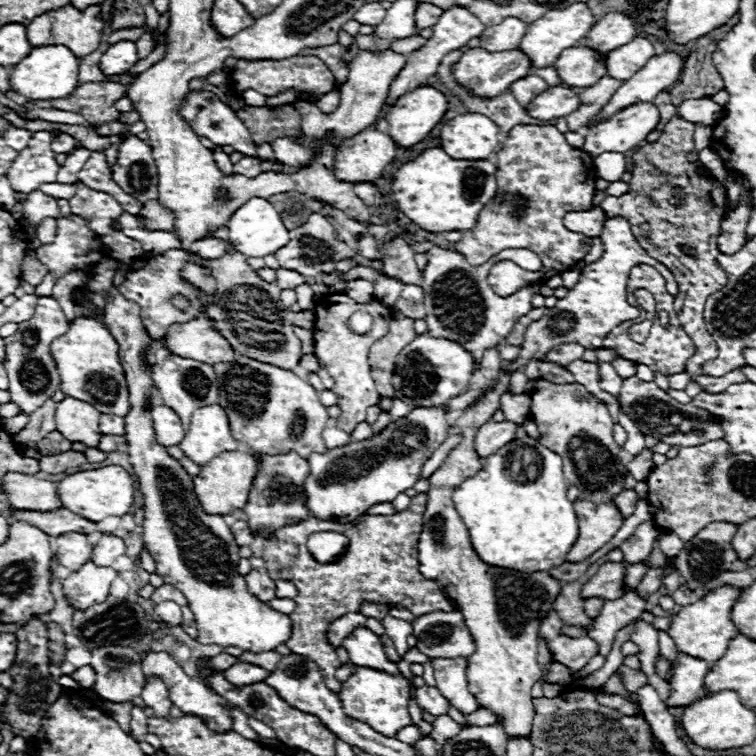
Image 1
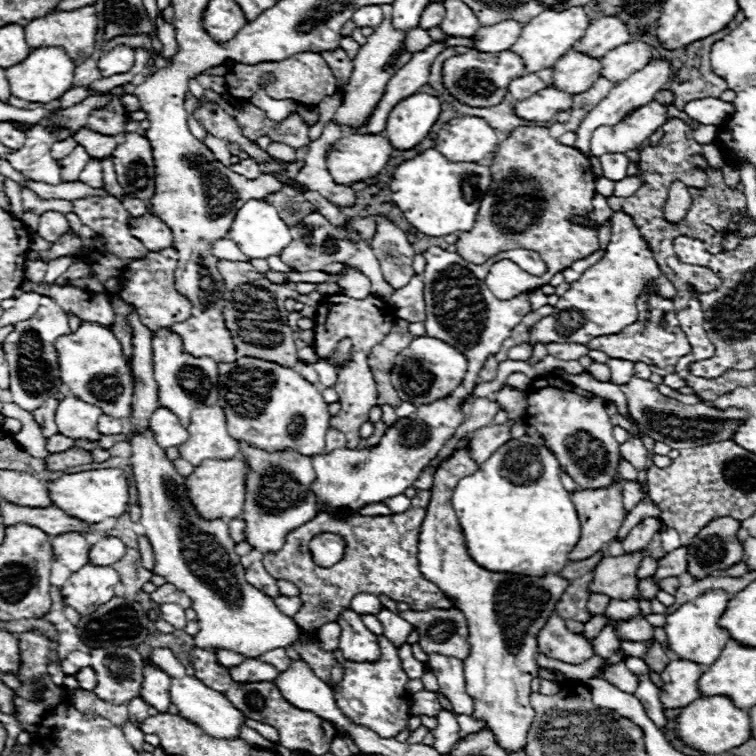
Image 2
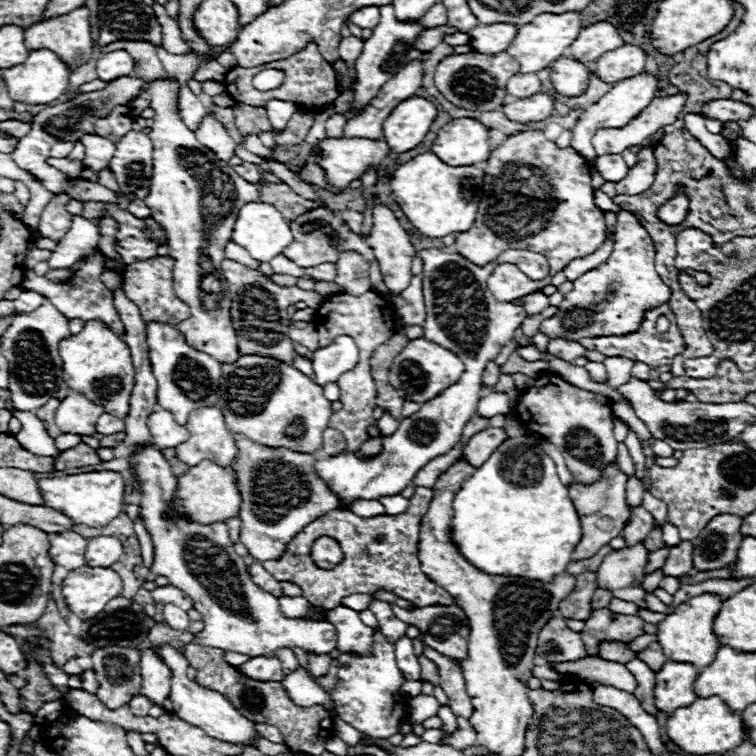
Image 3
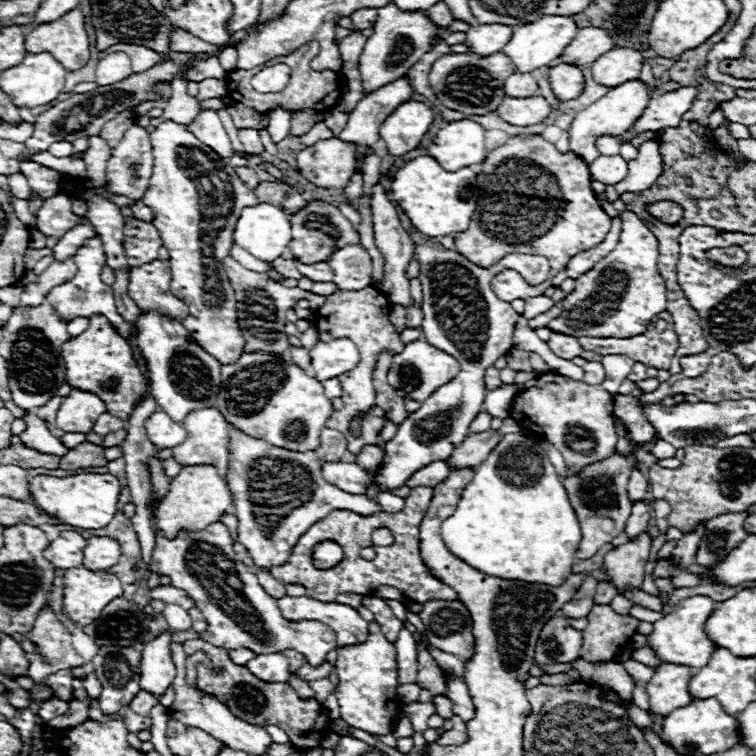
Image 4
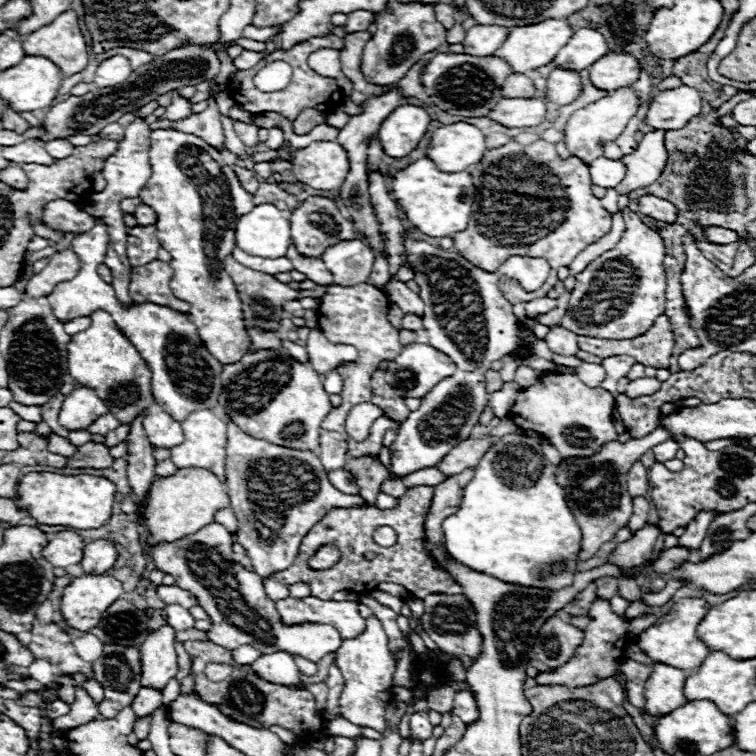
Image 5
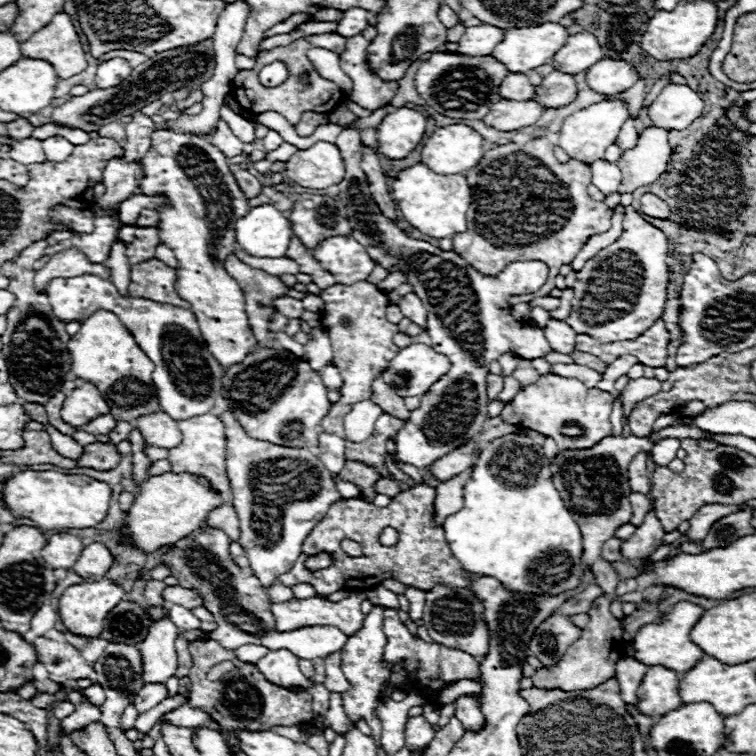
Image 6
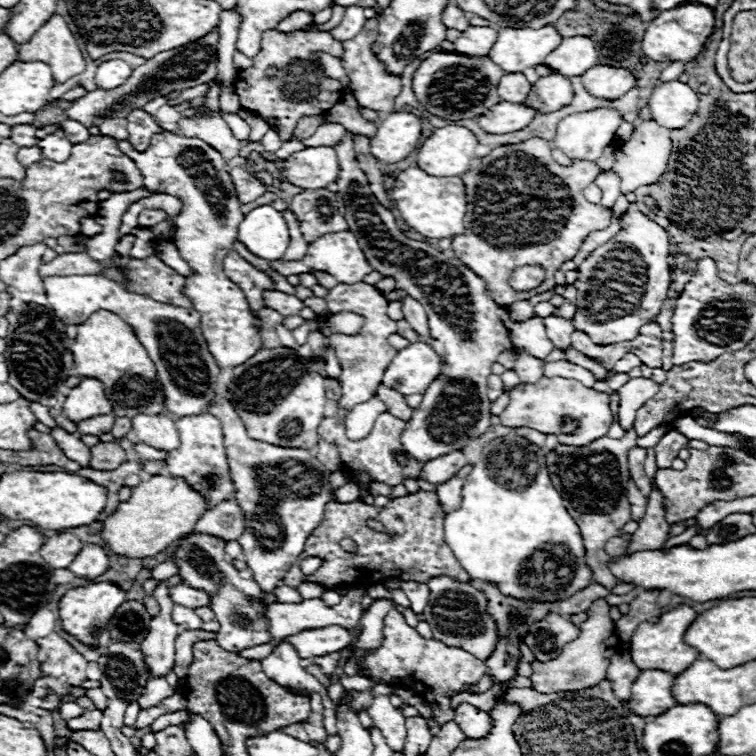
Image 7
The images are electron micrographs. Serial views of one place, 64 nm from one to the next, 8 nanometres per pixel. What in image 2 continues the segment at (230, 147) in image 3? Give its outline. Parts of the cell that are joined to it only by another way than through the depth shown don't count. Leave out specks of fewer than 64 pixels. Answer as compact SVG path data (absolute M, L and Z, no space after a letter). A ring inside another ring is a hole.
M210 134L206 136L206 146L212 150L212 154L214 154L214 158L218 160L218 162L224 162L224 166L232 166L232 162L230 162L230 158L232 158L232 154L228 152L228 144L230 142L224 142L224 140L218 140L218 138L212 138Z

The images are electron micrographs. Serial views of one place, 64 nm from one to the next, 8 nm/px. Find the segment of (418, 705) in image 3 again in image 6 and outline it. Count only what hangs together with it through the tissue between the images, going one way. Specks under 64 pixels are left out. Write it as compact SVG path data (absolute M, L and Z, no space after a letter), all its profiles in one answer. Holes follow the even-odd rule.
M412 716L406 722L406 746L410 750L422 750L434 738L436 730L424 716Z

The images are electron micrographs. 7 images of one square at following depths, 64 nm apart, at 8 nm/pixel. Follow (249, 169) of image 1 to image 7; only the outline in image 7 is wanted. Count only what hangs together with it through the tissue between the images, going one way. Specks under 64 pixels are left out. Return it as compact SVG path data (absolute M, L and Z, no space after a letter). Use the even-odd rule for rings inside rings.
M232 168L230 170L230 176L232 176L232 182L236 186L236 192L238 192L238 200L242 204L248 204L252 200L256 200L260 194L266 192L266 186L260 184L252 174L246 172L246 168Z

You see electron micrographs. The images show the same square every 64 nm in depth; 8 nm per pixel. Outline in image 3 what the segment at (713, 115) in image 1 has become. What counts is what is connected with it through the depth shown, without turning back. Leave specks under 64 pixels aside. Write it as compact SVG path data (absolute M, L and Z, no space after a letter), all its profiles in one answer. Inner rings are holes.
M730 98L712 100L712 102L702 106L702 116L704 118L714 118L714 120L718 120L722 124L734 122L738 118L746 118L748 112L750 112L750 108L746 104L742 104L738 100L730 100Z

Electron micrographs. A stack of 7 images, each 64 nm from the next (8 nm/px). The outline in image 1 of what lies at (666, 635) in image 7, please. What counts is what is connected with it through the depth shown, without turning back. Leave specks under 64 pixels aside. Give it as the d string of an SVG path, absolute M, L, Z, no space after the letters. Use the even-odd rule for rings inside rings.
M734 586L716 588L716 590L708 592L702 600L694 602L690 606L684 606L678 614L670 616L668 636L674 640L678 650L688 654L688 656L702 658L702 660L706 660L710 664L716 662L718 658L722 658L724 650L728 648L728 642L738 636L738 628L732 624L730 612L732 612L732 606L738 600L740 592L742 590L734 588Z

